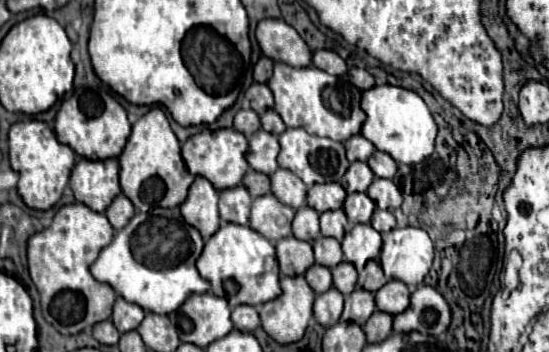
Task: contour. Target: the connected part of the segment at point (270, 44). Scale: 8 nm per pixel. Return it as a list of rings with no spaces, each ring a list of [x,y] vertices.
[[[265,18],[257,24],[257,42],[263,54],[271,60],[291,64],[293,68],[311,66],[313,52],[297,30],[283,18]]]

